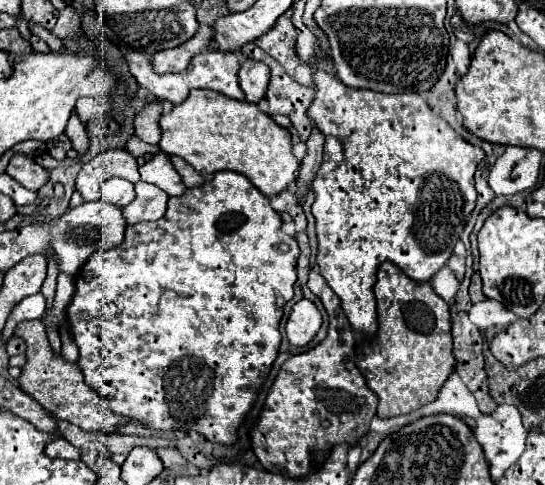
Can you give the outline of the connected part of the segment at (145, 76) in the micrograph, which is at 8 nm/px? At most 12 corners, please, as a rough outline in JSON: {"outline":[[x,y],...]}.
{"outline":[[207,50],[183,72],[157,74],[141,52],[129,70],[161,102],[177,106],[195,88],[245,100],[237,54]]}

